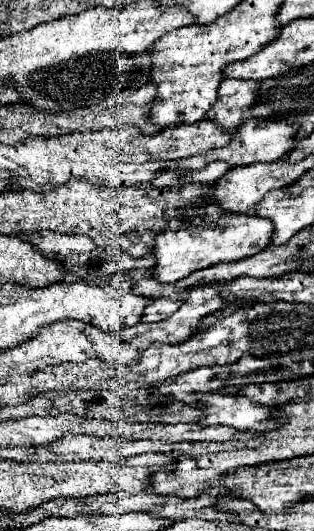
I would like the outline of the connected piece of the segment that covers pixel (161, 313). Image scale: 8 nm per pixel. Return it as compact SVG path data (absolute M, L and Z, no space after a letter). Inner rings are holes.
M184 296L180 300L170 300L170 298L160 298L158 300L158 320L166 320L168 316L172 316L172 312L182 304Z

